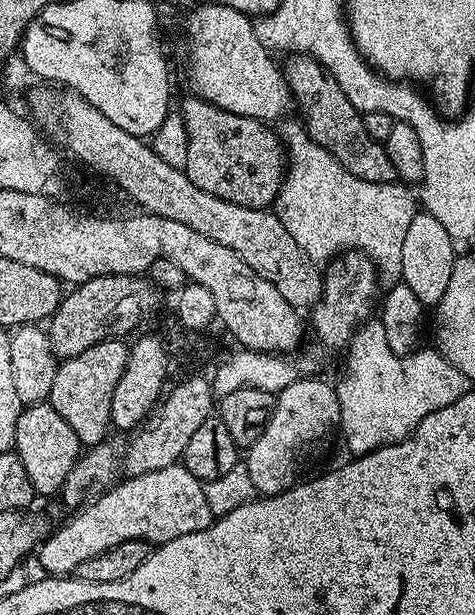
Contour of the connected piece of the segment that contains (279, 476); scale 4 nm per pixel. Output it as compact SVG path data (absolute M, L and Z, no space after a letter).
M305 376L290 384L290 388L280 391L262 436L258 436L258 440L254 440L254 444L246 450L246 465L257 495L281 494L296 485L312 453L339 425L340 405L331 381L323 382L320 376Z

